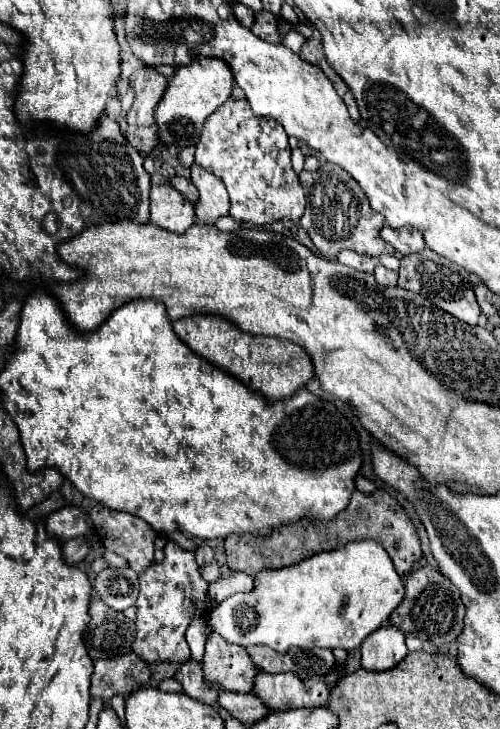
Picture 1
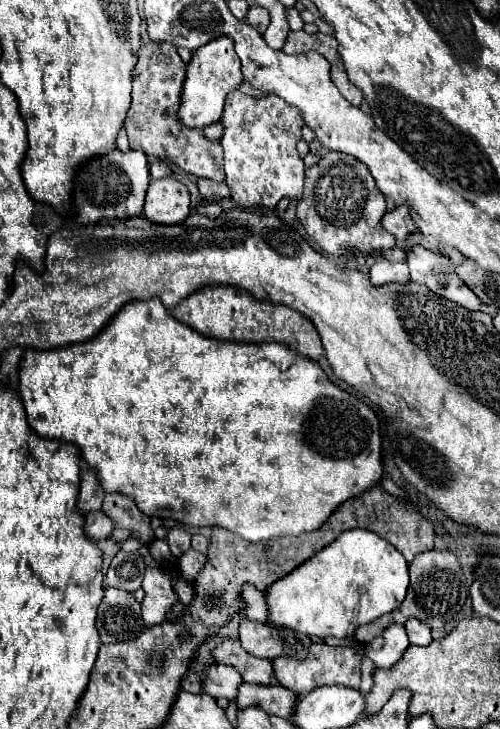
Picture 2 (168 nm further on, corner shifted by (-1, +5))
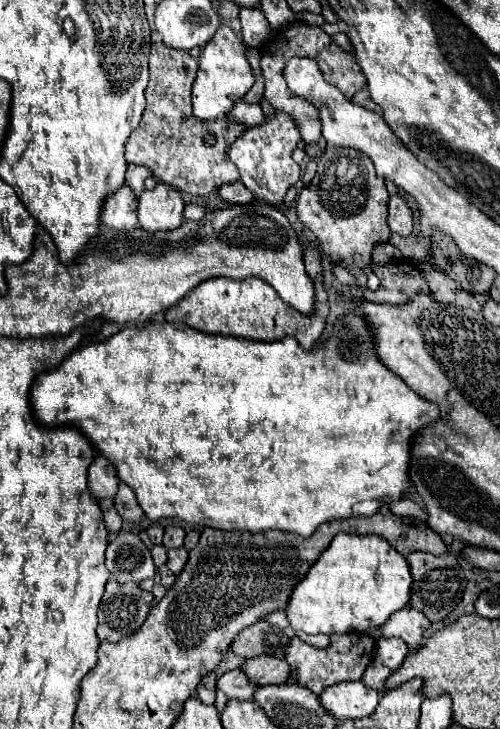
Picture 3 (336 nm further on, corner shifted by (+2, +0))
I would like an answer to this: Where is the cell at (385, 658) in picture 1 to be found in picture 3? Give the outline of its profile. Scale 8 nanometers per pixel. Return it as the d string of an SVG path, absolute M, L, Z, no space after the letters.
M381 638L381 640L377 640L375 660L385 664L391 670L397 670L403 664L407 652L409 652L409 648L401 638Z

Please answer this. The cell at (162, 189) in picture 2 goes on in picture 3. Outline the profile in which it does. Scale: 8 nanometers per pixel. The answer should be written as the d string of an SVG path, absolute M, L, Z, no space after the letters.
M157 184L155 190L145 190L139 196L139 226L149 232L175 230L183 222L183 208L179 190Z

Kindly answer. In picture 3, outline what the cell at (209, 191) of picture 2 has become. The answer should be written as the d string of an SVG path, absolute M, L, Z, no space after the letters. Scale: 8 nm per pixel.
M233 182L233 184L225 184L219 188L219 196L227 202L227 204L249 204L253 202L253 192L243 184L243 182Z

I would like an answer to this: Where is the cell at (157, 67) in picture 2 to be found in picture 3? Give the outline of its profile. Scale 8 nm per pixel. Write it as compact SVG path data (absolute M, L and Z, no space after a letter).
M149 56L149 86L145 90L147 106L141 124L127 140L125 158L131 164L145 164L153 174L191 196L207 198L217 194L219 186L237 182L237 166L229 162L227 150L237 140L237 134L245 130L231 116L215 118L213 122L201 122L193 118L191 110L191 86L199 62L191 56Z

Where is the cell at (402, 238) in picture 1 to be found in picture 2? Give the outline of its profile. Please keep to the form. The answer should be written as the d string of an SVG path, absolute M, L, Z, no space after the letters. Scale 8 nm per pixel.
M394 207L382 217L382 225L388 233L392 233L398 241L408 239L410 235L418 233L416 223L410 219L408 207Z

